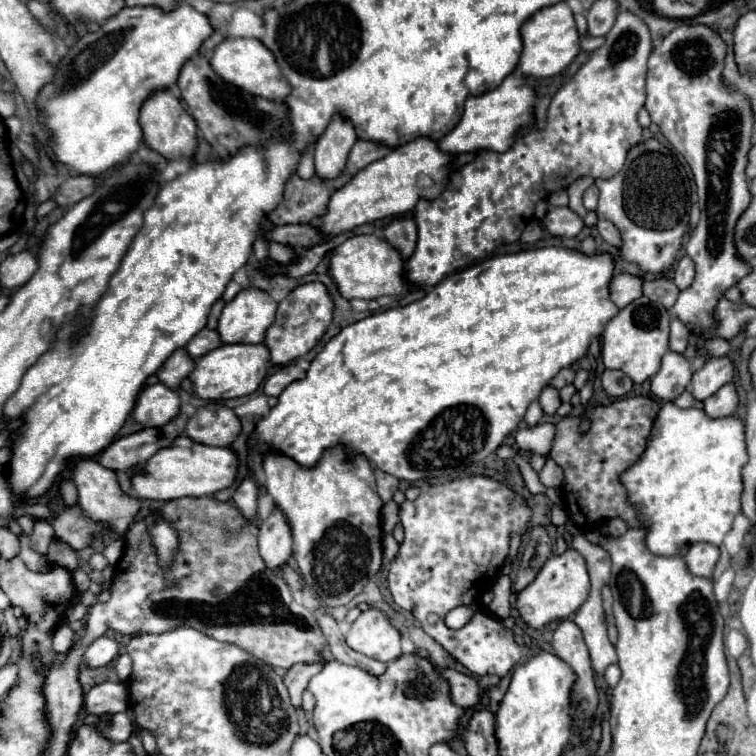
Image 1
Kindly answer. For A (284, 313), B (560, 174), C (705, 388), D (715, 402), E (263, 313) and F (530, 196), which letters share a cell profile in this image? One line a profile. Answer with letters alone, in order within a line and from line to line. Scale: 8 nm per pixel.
A
B F
C
D
E

